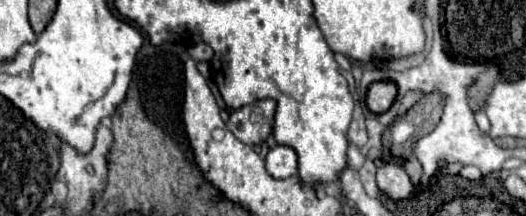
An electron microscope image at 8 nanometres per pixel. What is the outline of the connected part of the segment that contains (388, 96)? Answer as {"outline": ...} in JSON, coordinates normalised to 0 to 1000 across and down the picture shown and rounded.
{"outline":[[[736,375],[736,384],[709,384],[698,421],[698,495],[702,514],[709,523],[732,523],[747,468],[751,468],[751,440],[755,440],[755,403],[751,384]]]}

